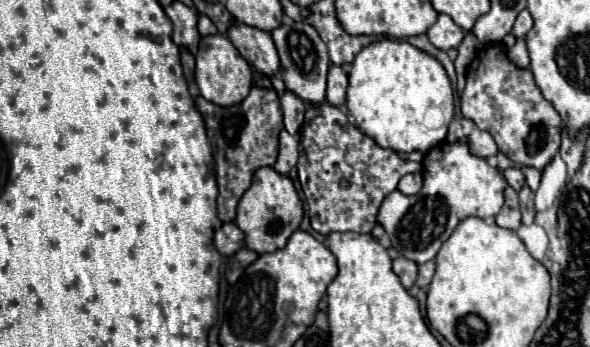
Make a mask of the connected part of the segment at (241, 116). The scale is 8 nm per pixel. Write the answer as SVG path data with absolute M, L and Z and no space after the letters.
M253 87L247 99L233 107L219 107L203 97L195 99L199 113L203 115L207 137L213 147L215 169L217 169L217 185L219 185L219 199L217 211L221 221L233 221L237 213L237 203L241 195L249 189L251 177L261 167L273 167L277 161L277 145L279 133L283 129L283 115L281 105L275 89L259 89Z

